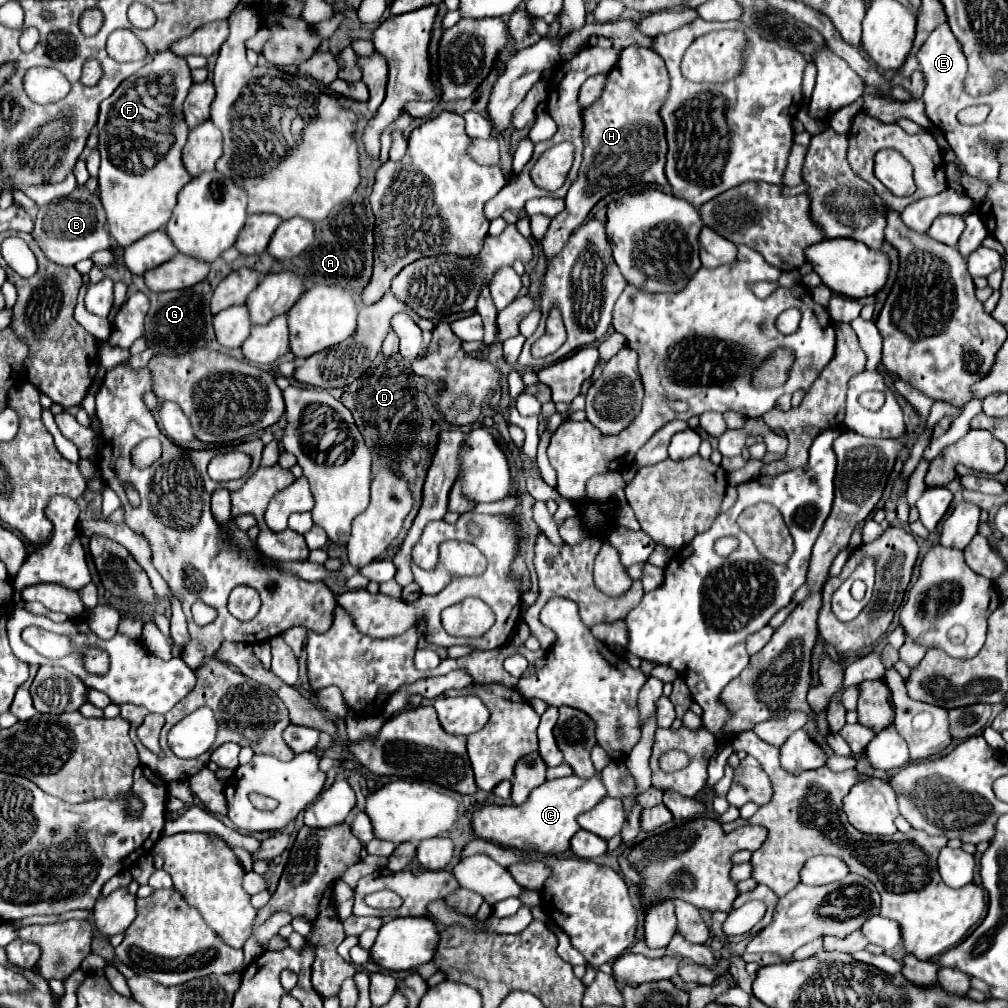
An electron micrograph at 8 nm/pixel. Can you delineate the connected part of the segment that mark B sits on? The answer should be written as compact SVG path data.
M76 188L70 196L42 206L36 214L32 236L44 256L60 266L74 266L76 262L90 258L94 252L112 246L112 238L106 230L106 214L102 202L98 194L90 194L86 188Z

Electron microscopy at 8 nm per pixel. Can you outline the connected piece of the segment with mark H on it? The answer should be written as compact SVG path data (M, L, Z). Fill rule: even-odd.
M636 44L622 48L618 64L608 76L602 98L584 110L584 162L578 180L570 186L564 198L566 208L552 218L546 236L542 238L546 258L552 258L562 250L570 234L606 194L634 184L668 184L664 174L668 146L664 122L658 114L660 104L668 98L668 88L668 70L656 52Z

